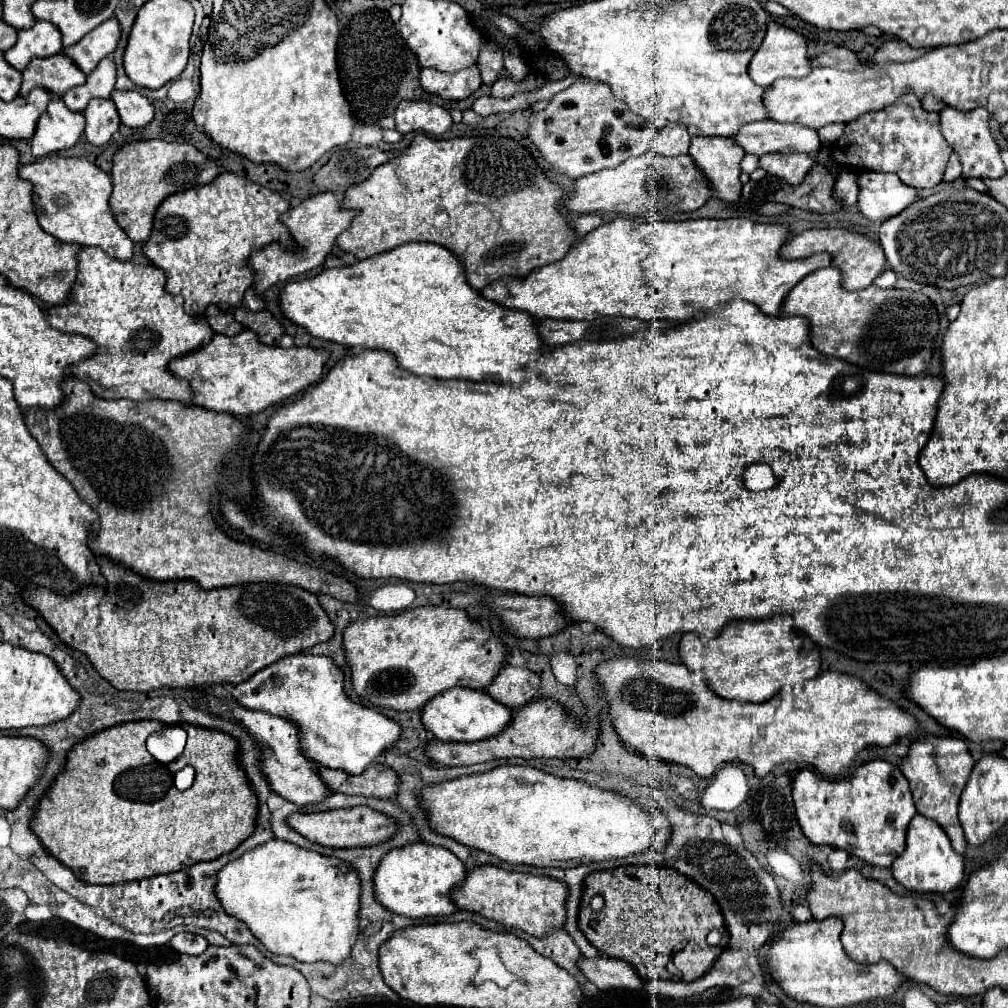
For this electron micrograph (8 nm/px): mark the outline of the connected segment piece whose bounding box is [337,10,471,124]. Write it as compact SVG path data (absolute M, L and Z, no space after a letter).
M383 10L359 12L349 20L339 20L339 46L337 46L337 66L343 94L351 106L351 114L361 124L373 124L379 118L393 116L395 108L403 100L427 100L447 109L467 109L466 101L444 101L439 96L425 94L419 86L417 58L409 54L401 34L397 34L397 24L391 22L389 14Z

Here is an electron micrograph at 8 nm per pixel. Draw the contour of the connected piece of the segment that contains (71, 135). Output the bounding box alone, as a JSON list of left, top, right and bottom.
[31,98,85,158]

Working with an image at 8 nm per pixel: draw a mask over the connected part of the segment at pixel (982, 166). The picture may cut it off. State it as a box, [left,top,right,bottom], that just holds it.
[941,108,1005,178]

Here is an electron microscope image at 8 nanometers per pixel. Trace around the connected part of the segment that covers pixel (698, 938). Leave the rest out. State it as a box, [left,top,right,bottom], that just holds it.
[577,866,727,980]

